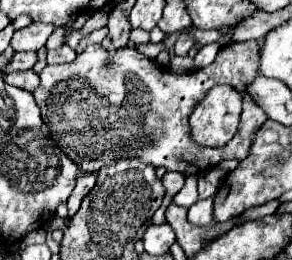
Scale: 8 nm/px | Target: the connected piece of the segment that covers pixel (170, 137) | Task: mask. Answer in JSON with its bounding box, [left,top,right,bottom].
[33,41,267,177]

